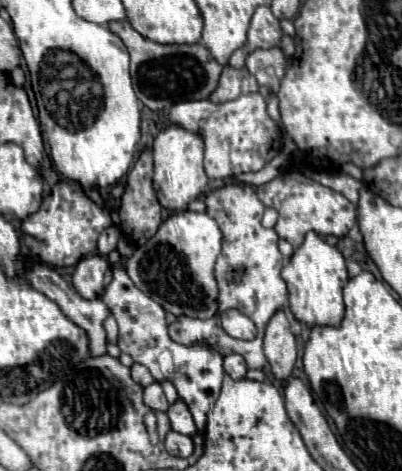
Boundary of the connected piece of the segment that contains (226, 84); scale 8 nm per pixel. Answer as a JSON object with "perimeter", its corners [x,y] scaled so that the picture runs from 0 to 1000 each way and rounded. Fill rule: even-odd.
{"perimeter":[[[557,140],[552,157],[547,157],[547,178],[542,191],[532,191],[532,200],[522,200],[522,217],[567,217],[582,212],[602,200],[622,200],[622,195],[642,195],[642,174],[637,166],[612,149],[612,144],[577,144],[577,140]]]}

